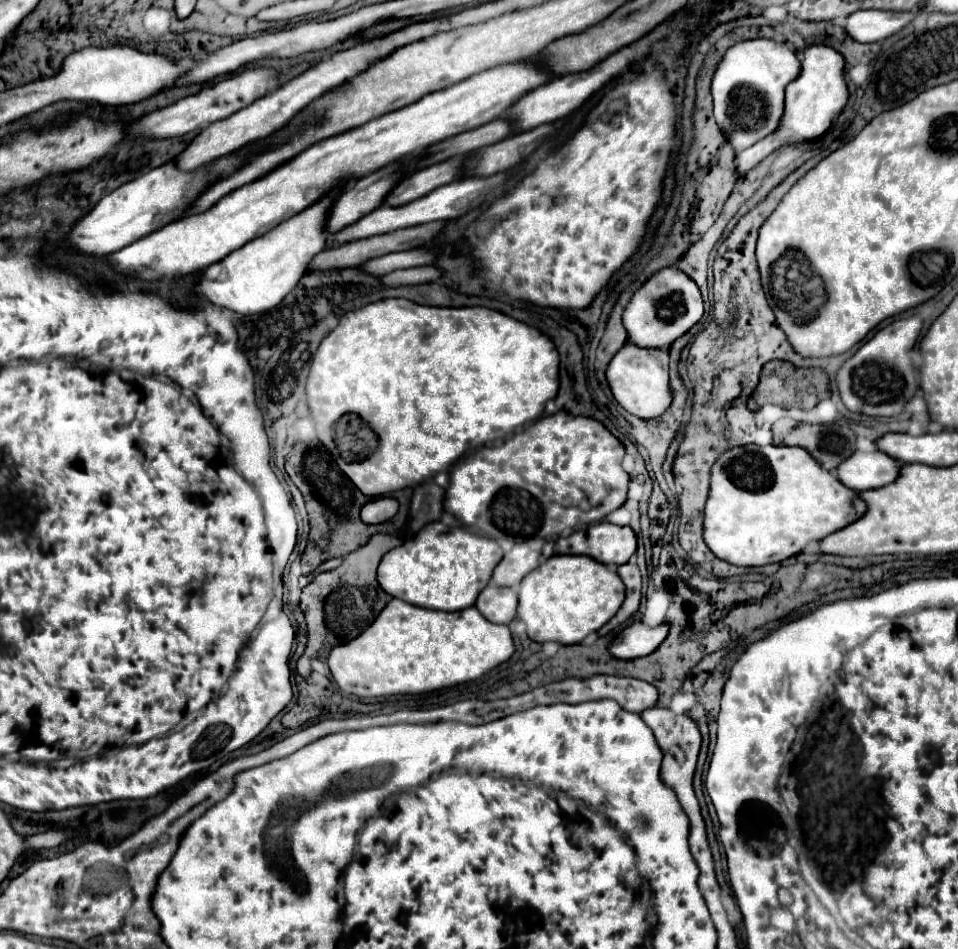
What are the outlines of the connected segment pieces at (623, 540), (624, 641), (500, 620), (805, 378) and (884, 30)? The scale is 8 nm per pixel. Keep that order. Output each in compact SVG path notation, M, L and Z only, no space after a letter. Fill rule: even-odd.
M609 522L591 524L587 530L573 532L569 538L555 538L543 546L543 556L585 554L603 564L625 564L637 550L637 538L629 526Z
M633 622L613 638L613 642L609 644L609 652L613 658L623 658L623 660L647 656L665 640L667 632L669 632L667 624L649 628L643 622Z
M489 584L485 590L481 590L475 608L495 624L509 624L515 618L517 608L517 592L513 588L499 588L495 584Z
M767 362L763 366L763 372L759 376L759 384L755 388L755 392L749 396L747 404L753 408L759 408L763 404L777 404L783 408L801 408L801 410L809 410L813 408L817 402L825 400L831 396L829 390L829 378L827 374L823 374L823 370L801 370L795 368L789 362Z
M861 10L843 20L843 30L857 42L879 42L905 28L919 12Z

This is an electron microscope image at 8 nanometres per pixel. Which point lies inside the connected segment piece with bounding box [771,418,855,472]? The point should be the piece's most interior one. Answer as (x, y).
(829, 445)

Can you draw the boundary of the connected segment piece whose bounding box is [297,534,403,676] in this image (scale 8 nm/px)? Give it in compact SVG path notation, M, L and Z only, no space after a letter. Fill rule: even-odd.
M373 534L365 546L347 554L335 570L317 574L313 578L313 582L303 588L301 610L307 620L307 648L297 664L297 670L303 676L307 676L311 670L309 660L325 658L329 654L331 646L359 636L379 616L379 612L385 608L385 604L391 600L391 596L379 586L375 572L377 572L381 558L391 548L401 546L401 544L403 544L403 540L399 536Z

